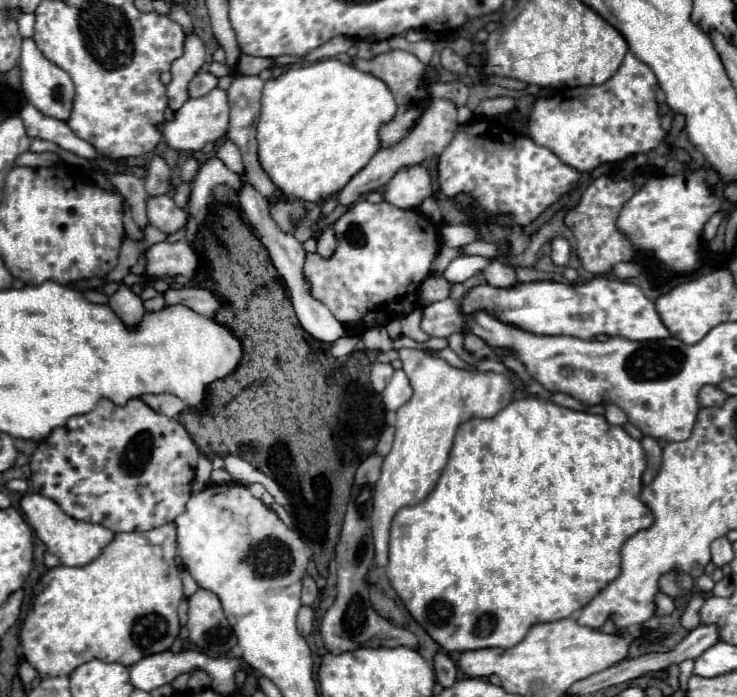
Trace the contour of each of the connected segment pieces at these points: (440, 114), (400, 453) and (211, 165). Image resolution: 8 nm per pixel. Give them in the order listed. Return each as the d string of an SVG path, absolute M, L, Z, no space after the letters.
M433 98L427 106L427 110L423 112L421 120L417 122L417 126L397 144L393 146L387 146L387 148L381 148L373 158L371 162L361 170L357 172L351 182L339 192L339 202L343 206L351 206L357 202L357 198L365 192L375 192L375 190L381 190L397 172L405 170L405 168L411 168L411 166L417 166L421 164L425 158L433 158L433 156L439 156L443 152L443 148L451 142L453 134L455 134L455 128L457 128L457 106L451 102L451 100L445 100L445 98Z
M401 348L399 358L403 360L403 370L407 372L411 386L413 386L413 396L411 400L397 410L397 420L395 420L395 442L391 452L385 456L383 466L381 466L381 478L375 484L375 496L373 496L373 542L375 542L375 566L387 566L387 542L389 542L389 526L395 516L395 512L403 506L415 506L423 502L435 488L445 464L447 456L453 444L453 436L457 428L471 420L471 418L493 418L499 410L503 410L511 400L513 400L513 386L509 384L511 376L501 376L493 372L465 372L451 368L445 360L433 358L423 350L409 350Z
M209 158L197 172L195 180L193 180L193 192L191 192L191 200L189 200L189 216L201 218L205 214L205 208L209 204L211 198L211 190L217 184L229 184L231 188L239 190L241 188L241 178L239 174L231 172L219 158Z

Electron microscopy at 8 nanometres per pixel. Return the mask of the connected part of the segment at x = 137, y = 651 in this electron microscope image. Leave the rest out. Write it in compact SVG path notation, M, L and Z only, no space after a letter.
M163 524L149 532L117 534L101 556L87 566L51 568L37 584L33 608L29 610L21 628L21 648L25 660L39 672L41 678L51 678L69 676L77 666L81 666L81 662L89 662L93 658L103 662L119 662L129 668L133 662L139 662L149 654L169 650L179 636L177 606L183 598L175 554L175 524Z

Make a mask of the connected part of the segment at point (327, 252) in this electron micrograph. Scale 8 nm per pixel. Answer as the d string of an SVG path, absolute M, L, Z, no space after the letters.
M327 226L317 238L317 254L321 258L331 258L335 254L335 248L337 248L337 242L333 236L333 226Z

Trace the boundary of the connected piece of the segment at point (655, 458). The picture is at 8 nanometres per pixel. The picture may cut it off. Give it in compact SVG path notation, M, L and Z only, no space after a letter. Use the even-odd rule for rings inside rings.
M643 436L641 444L643 444L645 456L647 456L647 470L645 470L643 482L649 484L655 478L655 474L657 474L657 470L661 466L661 446L659 446L659 442L655 438L649 438L649 436Z

